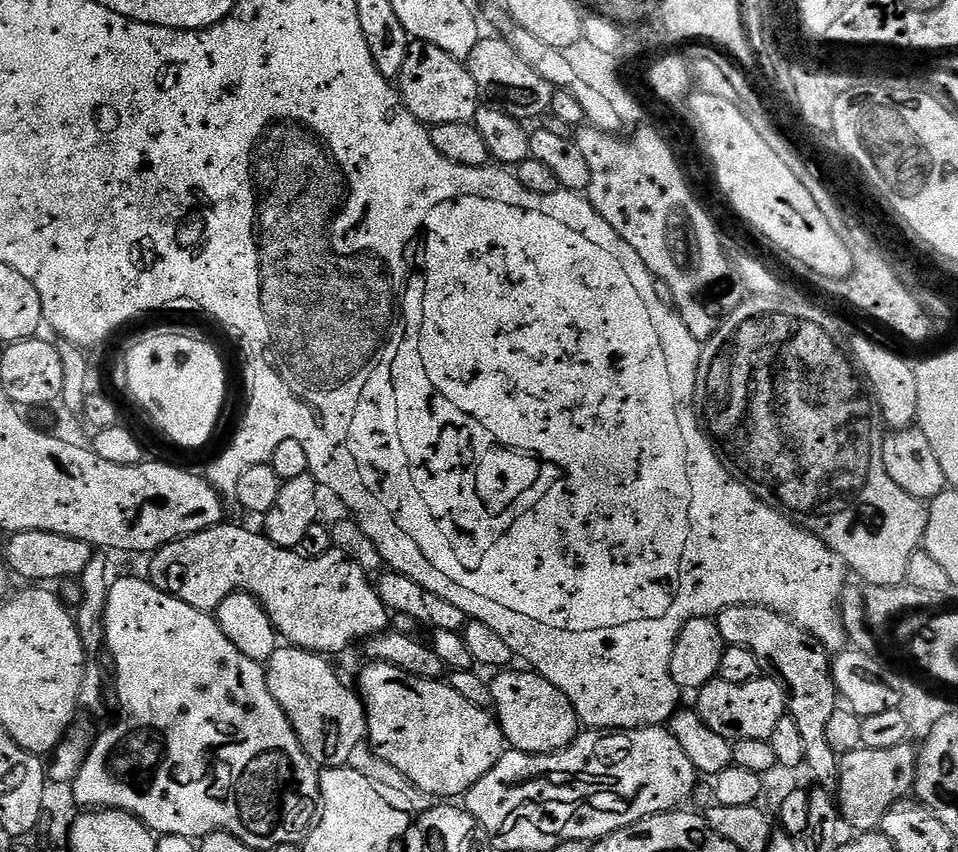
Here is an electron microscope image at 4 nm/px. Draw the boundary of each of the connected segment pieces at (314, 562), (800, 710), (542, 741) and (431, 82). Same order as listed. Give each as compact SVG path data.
M228 523L215 524L213 528L170 542L151 553L146 572L152 585L186 602L186 606L194 606L194 610L209 614L215 613L216 607L230 594L250 594L266 610L277 633L283 639L285 636L288 639L285 641L291 647L314 652L325 658L332 658L335 652L346 651L355 640L367 642L372 637L389 631L388 607L376 593L375 583L370 579L369 573L362 570L362 566L335 550L311 557L291 548L280 548L268 540L263 531L251 532L240 524Z
M743 604L722 610L715 617L715 622L725 645L749 648L754 658L758 658L761 673L767 674L782 685L784 694L788 698L787 715L792 716L794 722L798 722L798 731L806 749L803 767L808 768L809 774L816 779L815 783L819 787L835 793L840 787L840 762L836 752L830 750L830 742L826 742L826 726L830 722L830 714L834 714L838 707L838 693L832 680L830 656L824 645L813 638L806 629L799 628L794 621L779 616L777 612L771 612L768 608L759 608L757 604Z
M501 671L490 680L495 700L494 716L504 732L505 741L515 751L535 756L544 756L548 752L561 752L563 748L569 748L582 728L574 706L570 706L570 698L566 698L566 694L558 690L558 686L546 682L546 678L542 678L537 672L512 671Z
M419 42L409 43L406 62L398 81L398 91L410 114L414 114L414 118L425 126L446 122L471 124L482 106L480 91L478 86L474 86L474 78L470 78L467 63L455 60L446 54L446 50L438 50L438 46Z

